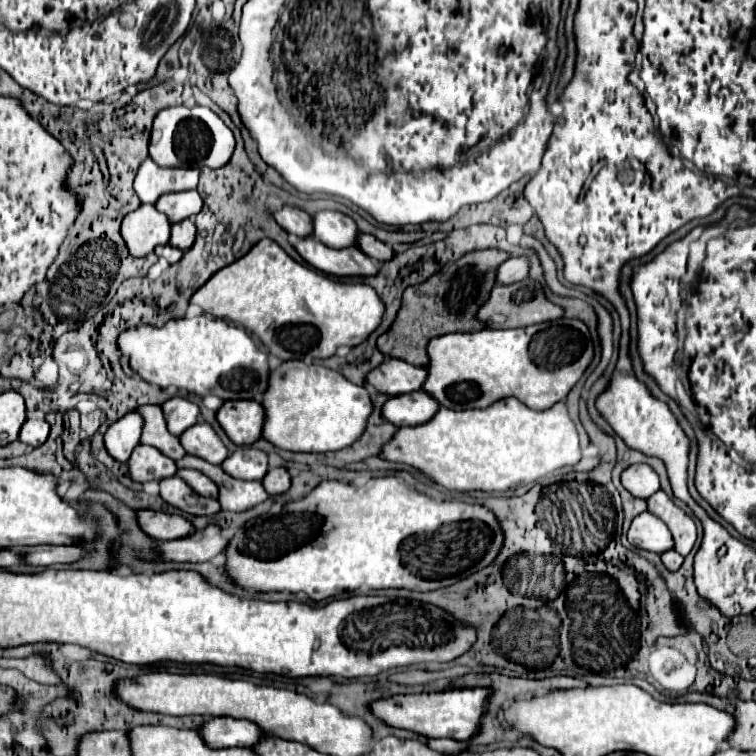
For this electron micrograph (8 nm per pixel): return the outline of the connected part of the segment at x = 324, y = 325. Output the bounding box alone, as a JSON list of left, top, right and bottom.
[191,239,383,361]

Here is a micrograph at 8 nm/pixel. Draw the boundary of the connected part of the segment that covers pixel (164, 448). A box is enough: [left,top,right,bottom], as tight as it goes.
[135,405,185,461]

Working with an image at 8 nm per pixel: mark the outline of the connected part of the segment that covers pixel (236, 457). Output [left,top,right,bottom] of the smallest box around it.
[221,447,267,481]

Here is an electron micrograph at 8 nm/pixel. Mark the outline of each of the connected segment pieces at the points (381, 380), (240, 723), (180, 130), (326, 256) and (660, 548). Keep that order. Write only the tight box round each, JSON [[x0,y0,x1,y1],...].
[[365,359,427,397],[197,717,261,747],[149,105,235,169],[295,237,377,277],[627,511,673,553]]

